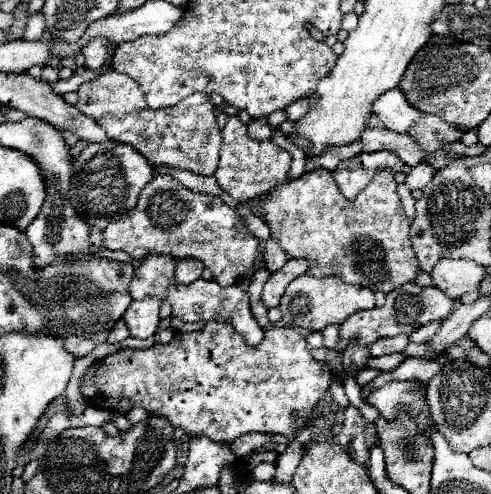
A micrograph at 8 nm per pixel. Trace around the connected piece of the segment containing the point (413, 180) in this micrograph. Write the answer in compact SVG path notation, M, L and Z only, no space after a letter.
M420 163L418 167L410 169L406 173L406 179L404 179L404 183L410 189L410 193L418 191L418 189L424 189L424 185L428 185L428 181L434 177L434 171L436 171L436 167L432 163L424 163L424 165Z

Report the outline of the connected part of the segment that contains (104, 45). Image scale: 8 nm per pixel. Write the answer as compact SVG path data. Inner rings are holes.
M94 37L88 41L88 45L84 45L82 53L86 57L88 69L100 69L104 65L104 59L108 53L108 41L104 37Z

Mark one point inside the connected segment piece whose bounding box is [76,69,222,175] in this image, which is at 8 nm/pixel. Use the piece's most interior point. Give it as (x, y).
(185, 136)

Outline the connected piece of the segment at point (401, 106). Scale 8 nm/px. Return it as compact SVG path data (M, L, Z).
M392 89L380 95L374 103L374 113L386 129L396 133L410 133L410 127L416 125L416 121L420 121L420 117L424 115L420 113L420 109L406 101L400 89Z

